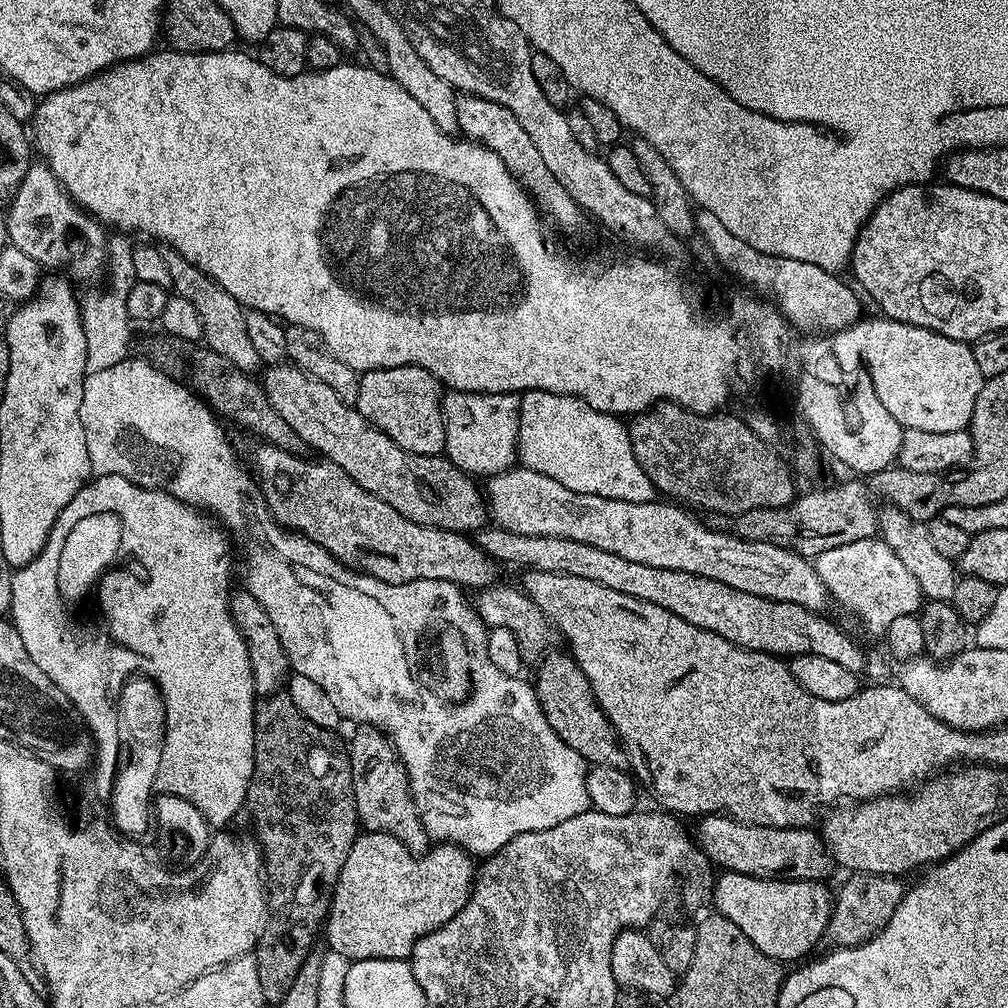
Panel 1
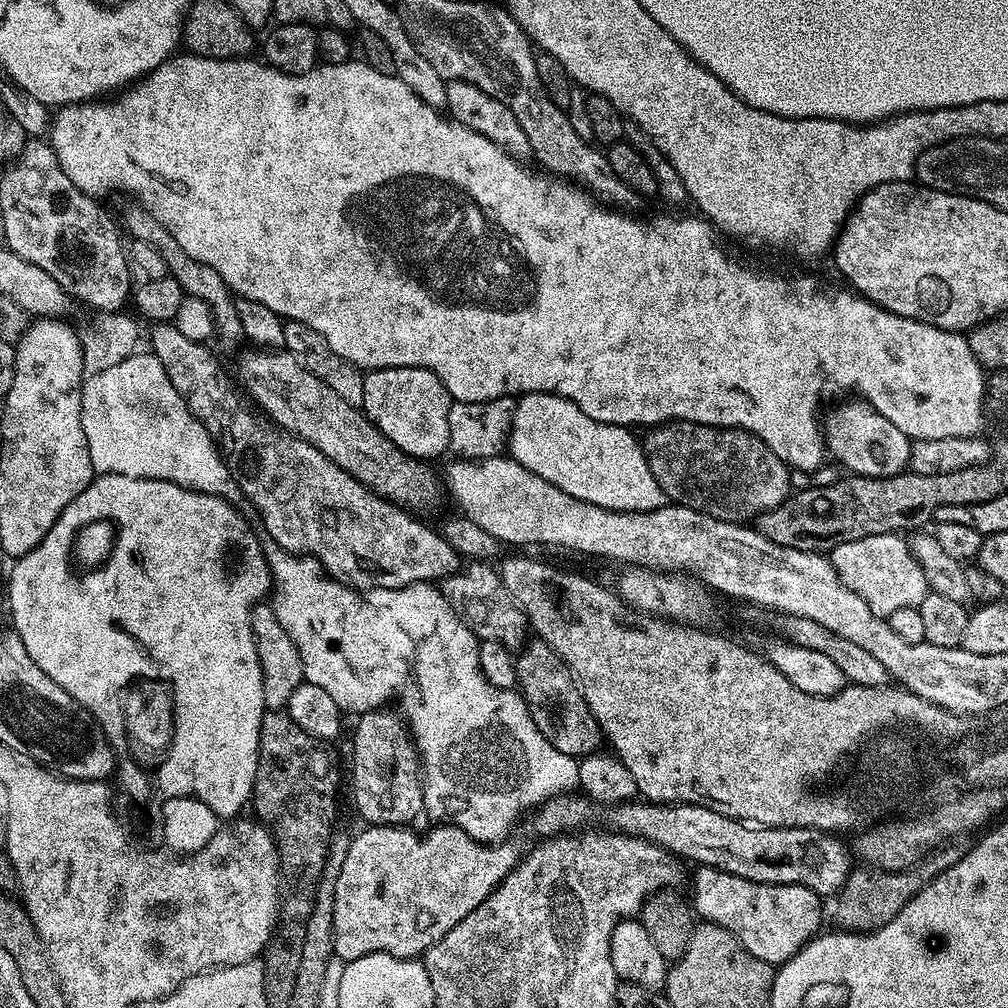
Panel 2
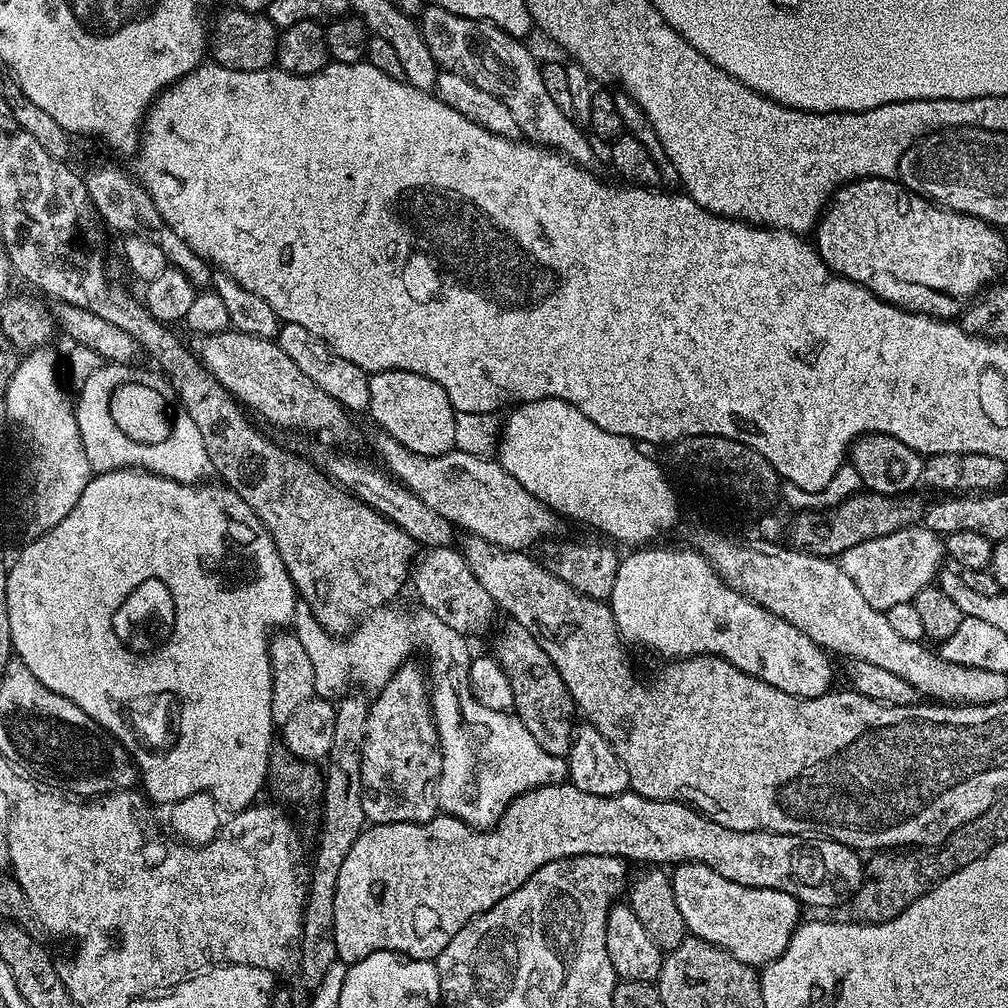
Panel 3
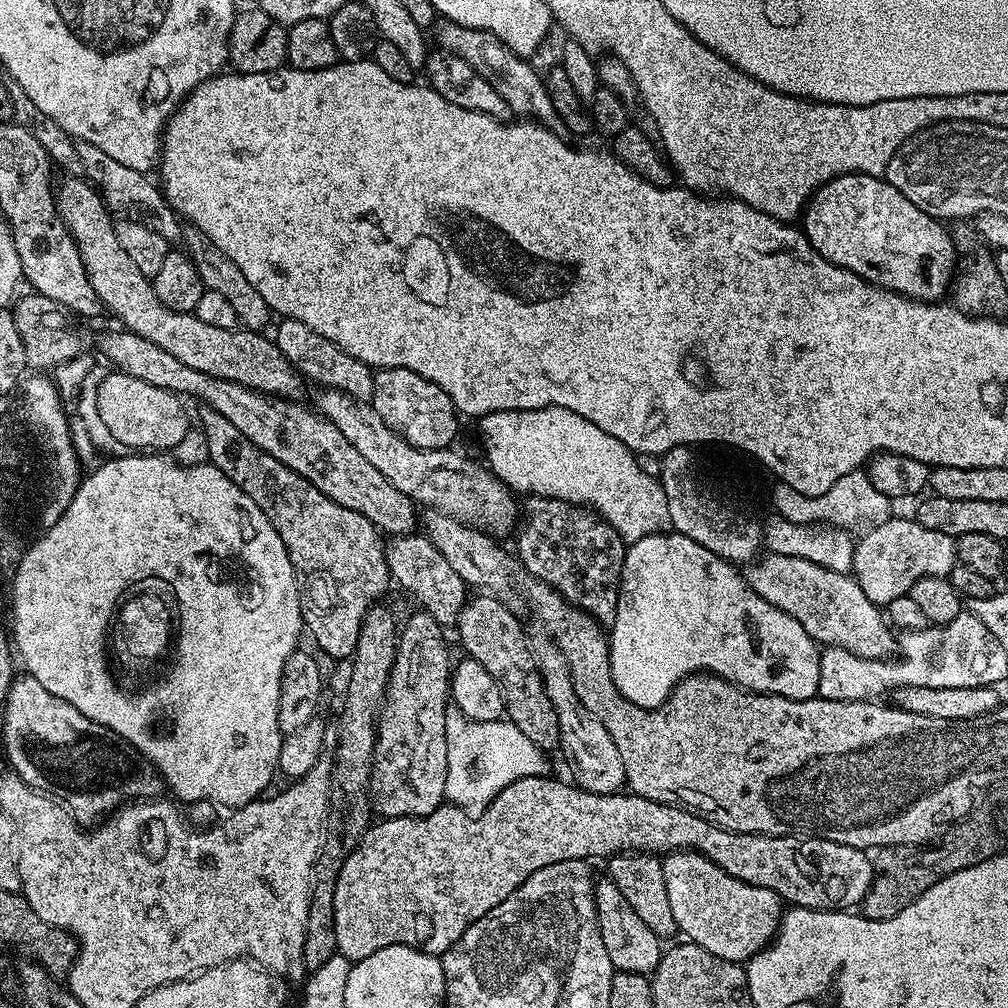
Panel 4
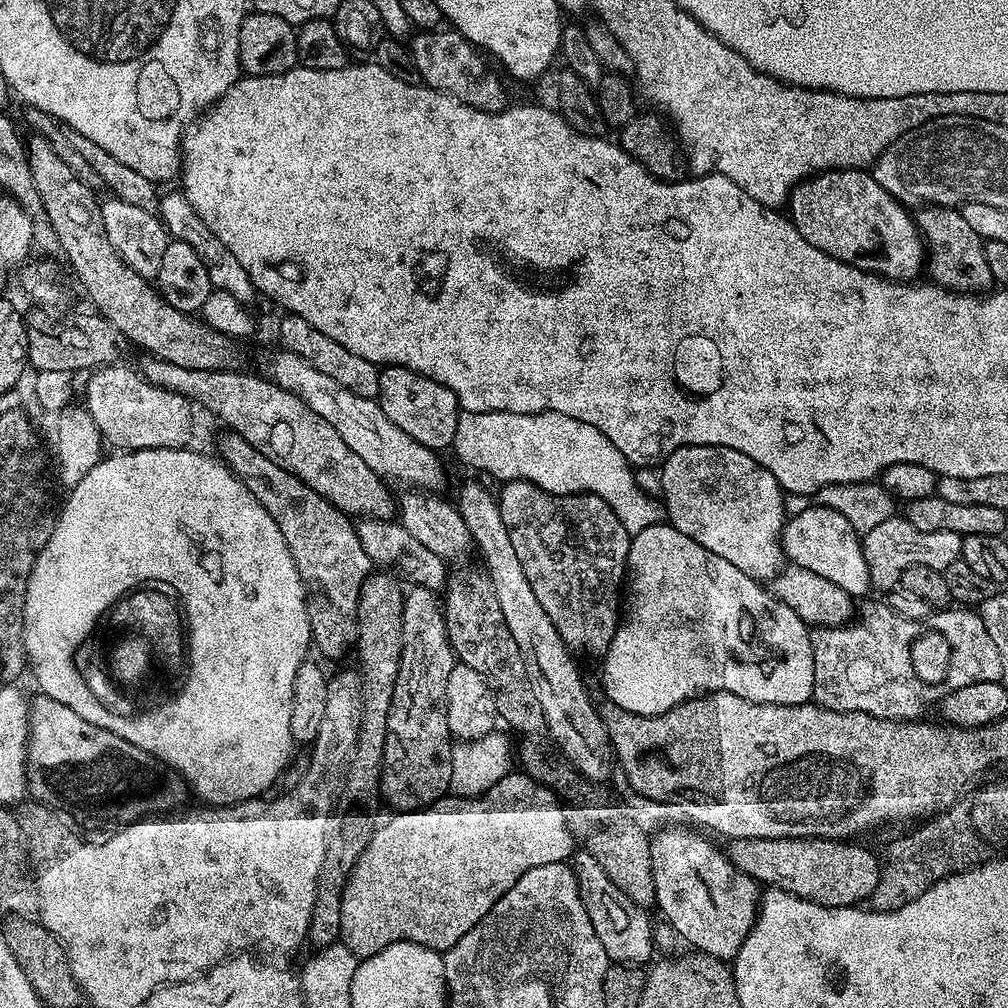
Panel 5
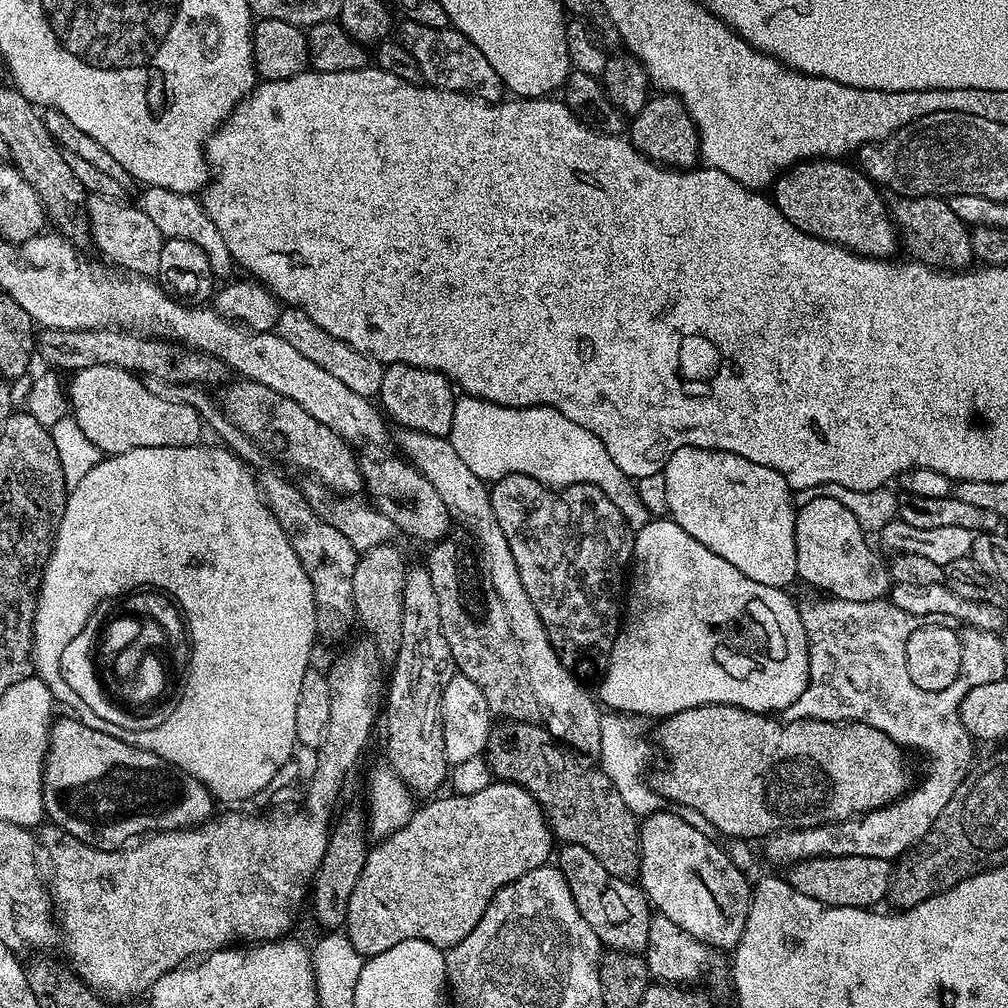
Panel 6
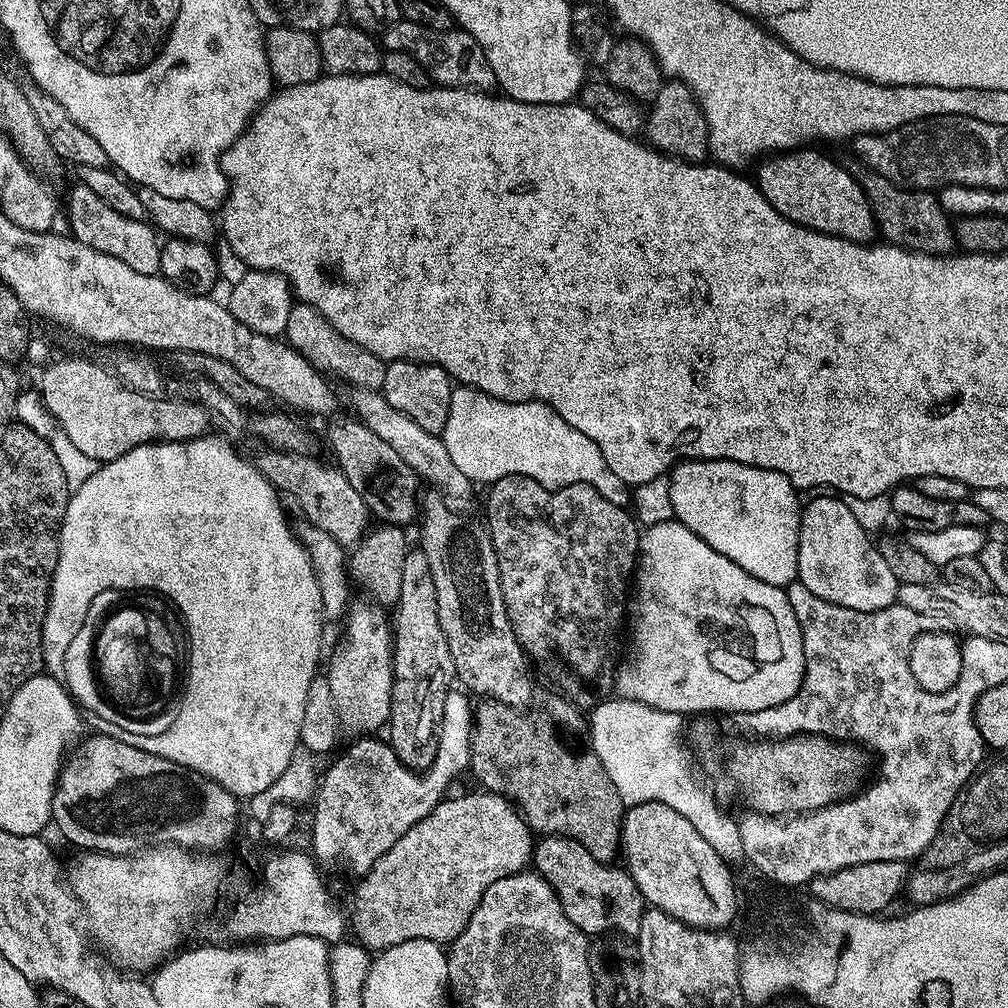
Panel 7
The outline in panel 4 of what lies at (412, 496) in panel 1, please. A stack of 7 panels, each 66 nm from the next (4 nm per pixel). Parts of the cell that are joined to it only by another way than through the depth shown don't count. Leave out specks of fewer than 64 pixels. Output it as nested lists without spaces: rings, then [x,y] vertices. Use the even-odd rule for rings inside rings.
[[[65,175],[63,179],[64,181],[61,184],[59,181],[54,188],[57,213],[68,227],[68,233],[72,235],[72,240],[78,248],[90,286],[94,286],[94,294],[107,311],[109,308],[124,323],[121,325],[127,331],[154,342],[154,346],[162,346],[166,354],[174,354],[174,358],[178,358],[178,362],[182,362],[185,366],[190,366],[190,370],[202,370],[202,374],[210,374],[214,378],[226,378],[230,382],[238,382],[254,391],[268,393],[269,396],[299,397],[302,377],[284,357],[282,350],[278,350],[275,339],[268,337],[267,340],[264,334],[249,332],[247,328],[239,326],[230,329],[210,326],[191,312],[175,312],[164,308],[158,294],[154,294],[151,279],[144,276],[142,270],[138,270],[138,266],[134,266],[133,260],[126,255],[126,250],[122,250],[122,245],[118,243],[113,213],[100,197],[100,193],[81,177]]]

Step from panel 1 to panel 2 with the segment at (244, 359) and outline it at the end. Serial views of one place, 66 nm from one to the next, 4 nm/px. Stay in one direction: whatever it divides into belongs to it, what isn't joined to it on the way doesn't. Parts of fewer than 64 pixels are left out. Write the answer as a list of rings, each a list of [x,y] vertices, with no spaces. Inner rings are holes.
[[[128,202],[124,208],[124,213],[118,216],[118,220],[123,231],[127,235],[129,232],[129,237],[132,240],[146,242],[146,246],[154,246],[154,250],[158,250],[158,254],[162,254],[162,262],[166,262],[168,267],[168,275],[176,279],[178,286],[182,286],[185,297],[201,299],[202,302],[206,302],[206,305],[212,308],[217,337],[220,338],[221,336],[228,344],[241,343],[244,340],[242,322],[238,322],[238,310],[236,309],[234,294],[226,286],[226,282],[222,282],[222,277],[215,270],[210,270],[210,266],[206,266],[202,262],[194,262],[194,258],[190,258],[190,254],[186,254],[186,250],[182,250],[182,246],[178,246],[178,242],[174,242],[174,234],[170,234],[170,230],[166,230],[166,226],[162,226],[162,222],[155,220],[139,204]]]

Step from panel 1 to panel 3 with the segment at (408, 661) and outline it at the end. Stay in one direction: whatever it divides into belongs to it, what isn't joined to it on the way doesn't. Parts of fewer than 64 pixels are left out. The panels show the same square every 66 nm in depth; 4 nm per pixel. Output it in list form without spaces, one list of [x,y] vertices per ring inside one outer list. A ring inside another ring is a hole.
[[[104,362],[78,389],[80,397],[75,397],[74,400],[76,421],[82,434],[82,446],[86,450],[86,458],[90,458],[93,473],[134,468],[170,478],[179,484],[198,484],[207,481],[213,475],[210,454],[206,454],[206,442],[202,442],[202,434],[198,426],[194,426],[194,418],[190,418],[190,414],[182,410],[177,411],[170,432],[161,441],[152,443],[144,443],[128,436],[116,424],[112,417],[112,393],[121,384],[127,384],[133,379],[132,370],[126,364]],[[396,606],[371,609],[363,617],[364,640],[337,638],[316,621],[311,607],[297,607],[294,631],[310,658],[310,666],[314,666],[315,695],[339,698],[349,691],[348,683],[357,684],[360,690],[382,689],[411,657],[408,655],[412,648],[424,644],[432,659],[430,699],[442,754],[440,781],[436,783],[436,803],[441,813],[457,816],[471,828],[492,830],[514,798],[544,784],[565,783],[568,774],[565,757],[542,750],[534,734],[511,711],[490,710],[473,698],[468,687],[473,653],[468,652],[465,633],[446,626],[442,618],[423,606],[417,607],[417,612],[392,607]]]

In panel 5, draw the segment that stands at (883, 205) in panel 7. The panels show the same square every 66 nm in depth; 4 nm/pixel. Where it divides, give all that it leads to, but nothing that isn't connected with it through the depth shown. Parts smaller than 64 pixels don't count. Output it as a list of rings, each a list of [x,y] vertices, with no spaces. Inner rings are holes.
[[[923,205],[914,214],[916,228],[921,234],[926,251],[926,272],[929,272],[931,281],[940,287],[950,289],[953,292],[967,292],[978,294],[987,291],[993,285],[993,278],[990,274],[990,266],[986,261],[984,241],[967,224],[966,218],[962,217],[957,207],[938,207],[936,205]]]

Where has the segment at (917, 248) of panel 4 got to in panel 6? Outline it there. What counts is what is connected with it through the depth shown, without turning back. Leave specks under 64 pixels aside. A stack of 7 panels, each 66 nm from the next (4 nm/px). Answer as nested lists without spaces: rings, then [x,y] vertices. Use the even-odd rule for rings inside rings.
[[[813,158],[793,164],[788,171],[781,172],[774,181],[776,209],[808,236],[817,236],[819,240],[840,244],[850,252],[856,252],[859,256],[871,256],[873,260],[895,257],[898,237],[889,215],[889,205],[879,196],[881,193],[877,185],[863,175],[859,167],[846,163],[848,162],[843,159]]]

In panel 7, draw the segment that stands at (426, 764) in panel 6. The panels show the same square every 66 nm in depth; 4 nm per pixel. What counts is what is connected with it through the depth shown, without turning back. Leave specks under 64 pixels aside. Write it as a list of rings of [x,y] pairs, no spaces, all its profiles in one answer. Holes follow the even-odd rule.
[[[416,546],[406,554],[406,563],[402,565],[402,591],[398,593],[398,602],[394,605],[392,718],[386,725],[392,753],[407,768],[427,770],[434,762],[440,737],[440,719],[455,674],[450,646],[438,622],[438,594],[434,594],[434,574],[430,574],[430,561],[423,548]]]

